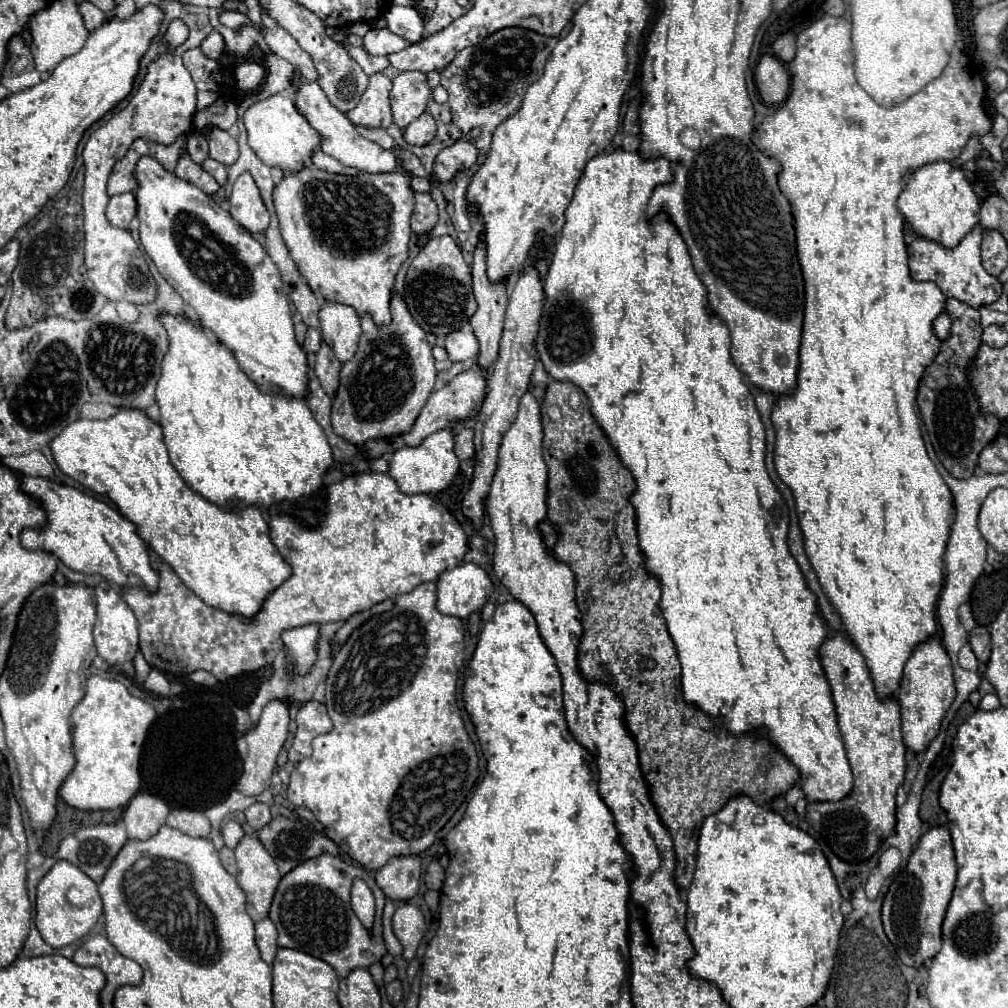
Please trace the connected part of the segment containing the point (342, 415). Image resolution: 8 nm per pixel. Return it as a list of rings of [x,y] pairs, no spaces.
[[[398,294],[392,296],[390,310],[392,322],[378,328],[370,316],[362,316],[358,350],[340,370],[340,388],[332,402],[332,428],[356,446],[408,432],[434,388],[436,368],[426,332],[414,322]]]

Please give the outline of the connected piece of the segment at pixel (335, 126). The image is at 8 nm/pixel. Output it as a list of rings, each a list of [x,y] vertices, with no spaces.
[[[306,82],[300,86],[300,90],[296,92],[296,106],[306,116],[306,120],[320,132],[322,136],[320,148],[326,154],[340,160],[344,166],[352,166],[358,168],[360,172],[370,172],[370,174],[386,174],[396,170],[396,156],[390,150],[378,146],[376,142],[370,142],[364,136],[360,136],[352,126],[352,122],[346,118],[346,114],[342,114],[338,108],[332,106],[328,96],[322,92],[322,88],[316,82]]]

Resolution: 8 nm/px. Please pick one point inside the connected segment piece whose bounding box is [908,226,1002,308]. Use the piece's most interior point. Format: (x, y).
(957, 271)

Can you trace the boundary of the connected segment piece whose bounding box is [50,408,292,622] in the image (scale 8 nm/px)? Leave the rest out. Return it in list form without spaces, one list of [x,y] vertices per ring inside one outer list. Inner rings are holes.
[[[120,408],[120,412],[108,420],[76,420],[52,440],[50,448],[60,470],[82,486],[108,496],[118,510],[138,526],[138,534],[150,544],[150,548],[168,566],[172,566],[186,588],[190,588],[208,606],[240,616],[244,622],[252,622],[270,592],[274,592],[292,574],[290,564],[280,556],[278,548],[270,540],[270,526],[264,520],[262,510],[258,506],[250,506],[236,514],[226,512],[190,490],[170,462],[160,424],[150,420],[142,410]]]

